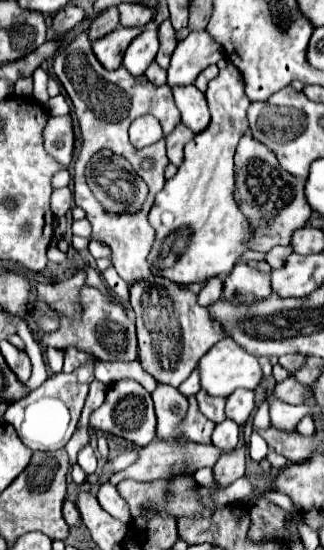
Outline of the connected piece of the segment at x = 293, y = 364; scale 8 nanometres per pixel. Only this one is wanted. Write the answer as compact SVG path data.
M283 355L283 357L279 357L279 363L293 375L295 371L299 371L299 367L303 367L303 363L305 363L305 355Z

